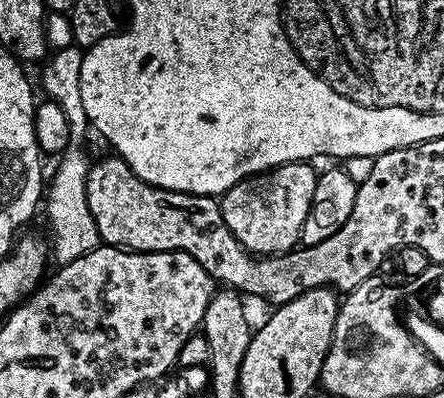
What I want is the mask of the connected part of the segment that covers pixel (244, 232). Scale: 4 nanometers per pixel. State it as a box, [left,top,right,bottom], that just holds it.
[218,161,317,253]

